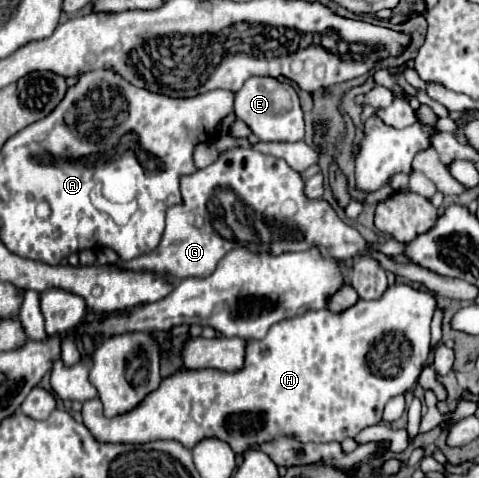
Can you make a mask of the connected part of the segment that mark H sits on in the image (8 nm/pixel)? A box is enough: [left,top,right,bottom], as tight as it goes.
[82,284,436,452]

